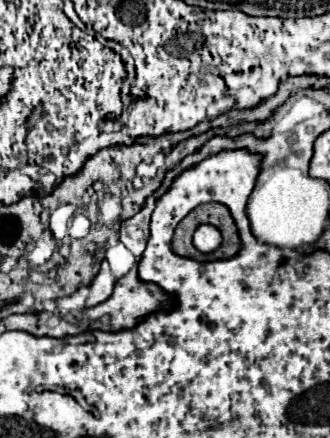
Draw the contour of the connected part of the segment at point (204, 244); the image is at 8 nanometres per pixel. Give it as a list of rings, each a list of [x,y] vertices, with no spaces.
[[[210,224],[200,226],[194,232],[194,246],[200,252],[212,252],[212,250],[216,250],[220,246],[220,232],[214,226],[210,226]]]

